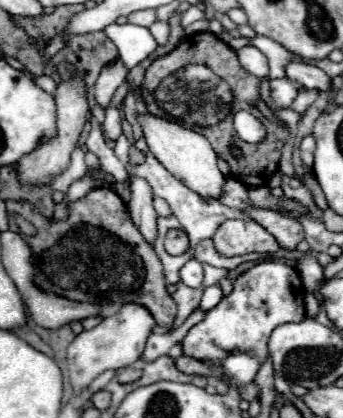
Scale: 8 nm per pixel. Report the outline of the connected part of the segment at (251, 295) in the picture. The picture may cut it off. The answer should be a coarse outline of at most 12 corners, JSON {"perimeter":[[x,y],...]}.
{"perimeter":[[264,260],[188,330],[182,352],[216,362],[304,320],[298,270]]}

